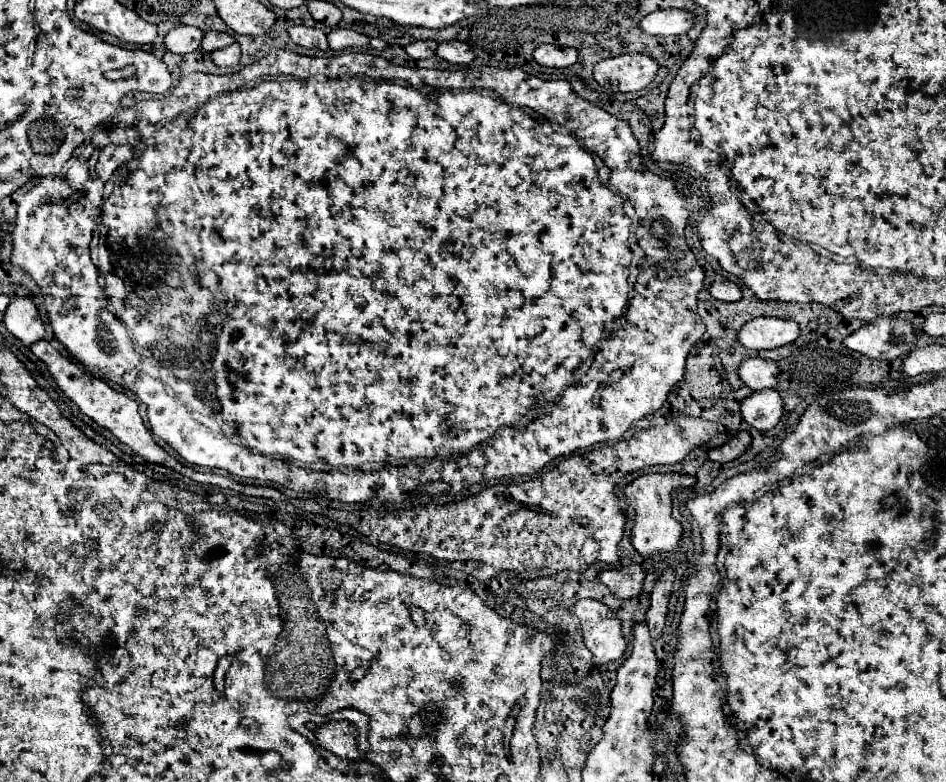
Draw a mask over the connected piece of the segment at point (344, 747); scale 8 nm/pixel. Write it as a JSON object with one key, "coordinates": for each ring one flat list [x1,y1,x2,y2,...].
{"coordinates":[[328,722,316,728,314,732,318,746,330,750,340,758,350,758,350,760,358,758,356,736,358,736,358,730,350,722]]}

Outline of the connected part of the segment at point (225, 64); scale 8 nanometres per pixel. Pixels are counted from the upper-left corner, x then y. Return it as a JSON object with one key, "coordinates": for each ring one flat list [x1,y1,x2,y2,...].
{"coordinates":[[234,42,226,48,220,48,216,52,212,52,212,62,220,68,234,68,240,62,240,46]]}

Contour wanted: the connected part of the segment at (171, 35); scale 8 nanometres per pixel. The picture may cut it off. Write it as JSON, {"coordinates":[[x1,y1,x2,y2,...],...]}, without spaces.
{"coordinates":[[176,26,170,30,164,38,164,44,174,54,188,54,200,48,200,42,204,38,204,32,196,26]]}

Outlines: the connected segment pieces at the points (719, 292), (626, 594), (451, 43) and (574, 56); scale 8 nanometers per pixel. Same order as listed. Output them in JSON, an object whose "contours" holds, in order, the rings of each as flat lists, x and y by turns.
{"contours":[[[716,276,716,280,710,286,710,294,722,302,738,302,742,298,740,286,726,280,724,276]],[[638,564,632,566,622,566,616,570,604,570,600,572,600,582,604,582,612,596,618,600,632,600,642,594,642,582,644,582,644,572]],[[448,40,448,42,442,42,436,50,436,54,442,58,442,60,448,60,452,64,470,64,474,60,474,52,468,44,460,42,460,40]],[[540,44,534,50,534,60,542,66,550,66,550,68,566,68,576,64,578,60,578,52,574,48,566,48,566,46,556,46,556,44]]]}

